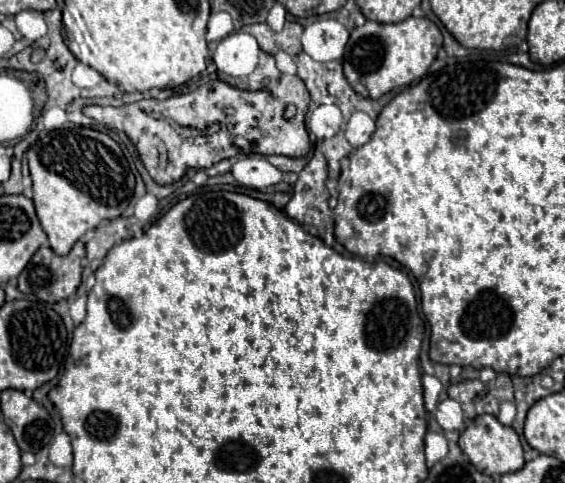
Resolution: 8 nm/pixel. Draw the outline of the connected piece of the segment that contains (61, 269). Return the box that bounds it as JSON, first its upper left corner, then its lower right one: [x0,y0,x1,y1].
[18,241,86,303]

